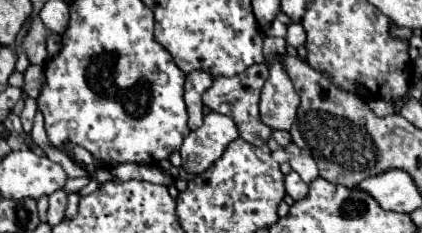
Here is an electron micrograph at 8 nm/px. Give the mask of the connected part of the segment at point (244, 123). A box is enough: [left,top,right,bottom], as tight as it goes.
[203,63,271,147]

